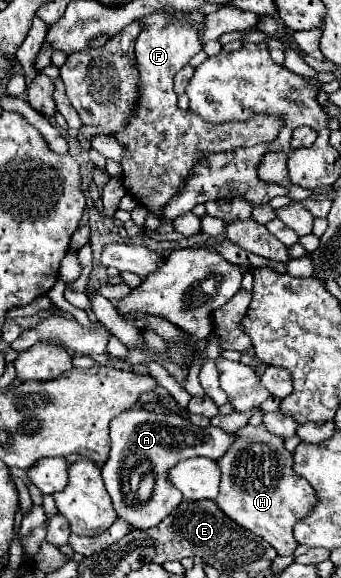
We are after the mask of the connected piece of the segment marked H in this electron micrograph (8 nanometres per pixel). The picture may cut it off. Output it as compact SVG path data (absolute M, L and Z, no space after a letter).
M246 425L238 431L238 439L218 461L222 485L216 503L238 525L266 537L278 555L292 555L298 547L292 531L298 519L310 515L318 497L304 479L292 471L292 455L284 449L284 439L268 433L264 425Z

